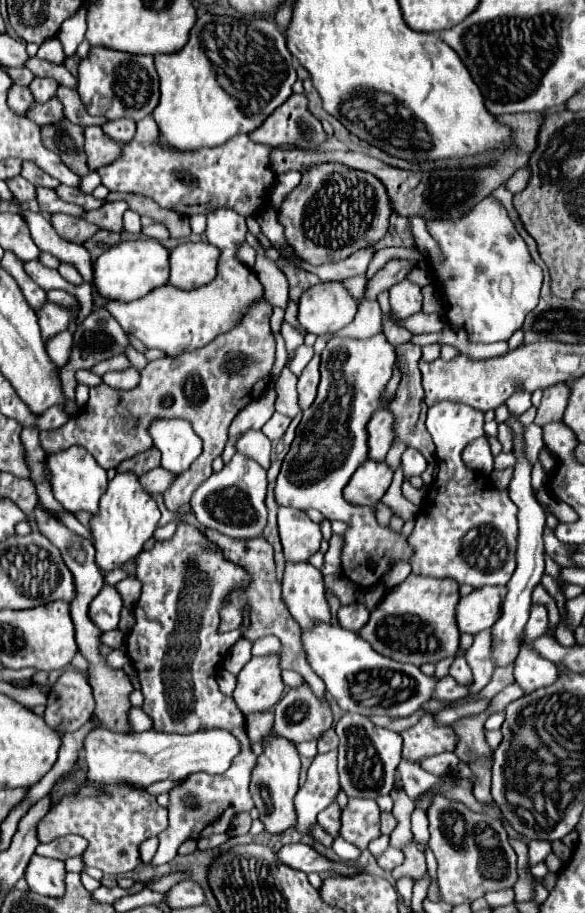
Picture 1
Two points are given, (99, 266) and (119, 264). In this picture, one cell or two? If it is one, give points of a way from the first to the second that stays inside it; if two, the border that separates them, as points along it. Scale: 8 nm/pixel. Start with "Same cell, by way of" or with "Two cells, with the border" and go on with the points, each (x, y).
Same cell, by way of (109, 262)

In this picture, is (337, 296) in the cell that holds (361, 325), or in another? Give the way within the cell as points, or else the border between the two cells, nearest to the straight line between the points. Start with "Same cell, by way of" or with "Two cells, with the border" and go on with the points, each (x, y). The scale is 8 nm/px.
Two cells, with the border (336, 335), (343, 327), (346, 327), (353, 321), (357, 314), (359, 303)

